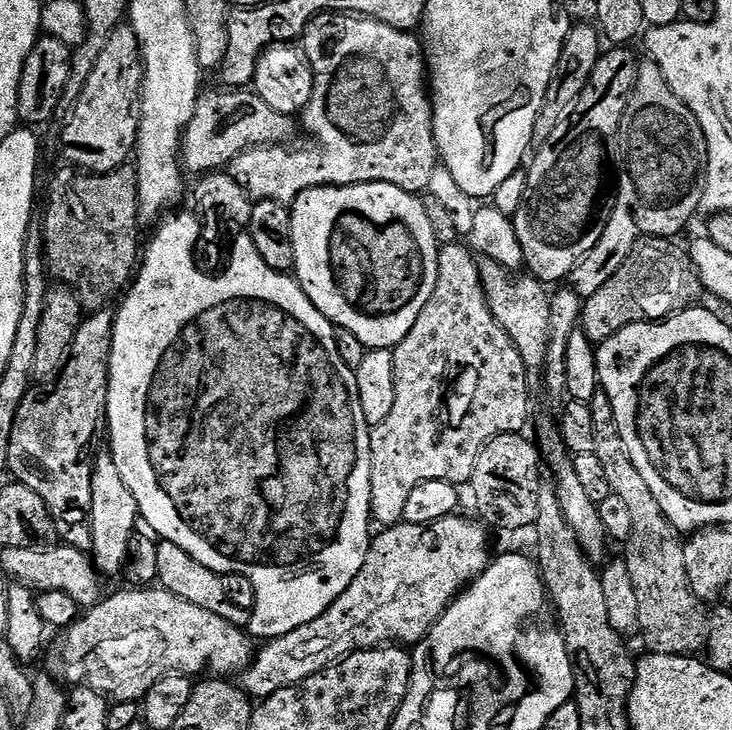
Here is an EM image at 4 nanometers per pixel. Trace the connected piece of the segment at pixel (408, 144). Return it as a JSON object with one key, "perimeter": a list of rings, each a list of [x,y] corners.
{"perimeter":[[[337,10],[324,12],[321,16],[313,15],[312,21],[304,29],[302,47],[314,74],[314,94],[302,113],[302,119],[321,144],[321,148],[312,152],[312,164],[316,168],[280,168],[281,149],[265,146],[238,154],[234,162],[237,182],[247,185],[249,172],[257,190],[262,192],[260,194],[284,192],[283,199],[288,202],[295,200],[298,192],[323,188],[325,184],[386,182],[407,192],[423,193],[430,186],[430,177],[438,167],[438,153],[421,37],[398,30],[381,20]]]}

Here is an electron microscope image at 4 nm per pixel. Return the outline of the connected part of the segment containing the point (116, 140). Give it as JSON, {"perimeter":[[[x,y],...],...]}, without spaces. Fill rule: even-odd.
{"perimeter":[[[131,27],[115,28],[106,42],[106,50],[96,59],[94,70],[71,109],[72,117],[64,124],[64,144],[68,149],[64,156],[73,164],[73,169],[83,170],[88,174],[109,172],[123,168],[129,163],[136,151],[136,139],[140,129],[141,96],[144,94],[144,61],[140,58],[140,43],[132,33]]]}

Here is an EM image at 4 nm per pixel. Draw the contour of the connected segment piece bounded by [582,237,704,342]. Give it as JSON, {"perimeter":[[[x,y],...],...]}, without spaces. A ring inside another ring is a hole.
{"perimeter":[[[665,237],[640,239],[626,258],[626,262],[618,266],[618,274],[614,274],[614,278],[610,278],[610,282],[606,282],[606,286],[602,286],[598,294],[589,296],[583,301],[582,331],[588,336],[589,341],[606,341],[622,331],[628,324],[656,322],[661,318],[671,317],[676,314],[672,312],[681,313],[686,310],[684,308],[696,303],[701,297],[703,298],[703,284],[692,267],[691,257],[686,255],[685,249],[683,252],[682,249],[675,248],[673,244],[675,243],[671,239]]]}

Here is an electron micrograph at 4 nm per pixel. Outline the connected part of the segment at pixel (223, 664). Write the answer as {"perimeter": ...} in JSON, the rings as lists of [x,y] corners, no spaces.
{"perimeter":[[[132,586],[129,592],[105,595],[100,603],[87,609],[71,625],[63,629],[60,660],[64,663],[64,676],[72,686],[87,686],[113,701],[139,701],[160,676],[183,674],[193,678],[202,674],[224,674],[248,667],[254,659],[253,637],[239,623],[212,613],[202,606],[176,597],[161,586]]]}

